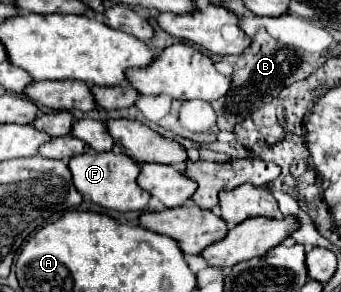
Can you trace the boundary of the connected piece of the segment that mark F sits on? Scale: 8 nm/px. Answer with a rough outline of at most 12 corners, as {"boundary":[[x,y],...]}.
{"boundary":[[125,153],[75,155],[73,185],[99,207],[145,209],[137,163]]}

